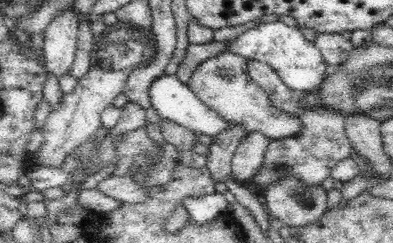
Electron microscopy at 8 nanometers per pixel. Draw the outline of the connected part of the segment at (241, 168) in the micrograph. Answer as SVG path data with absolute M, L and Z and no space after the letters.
M262 131L247 133L232 156L231 176L236 180L250 180L260 170L270 143Z

